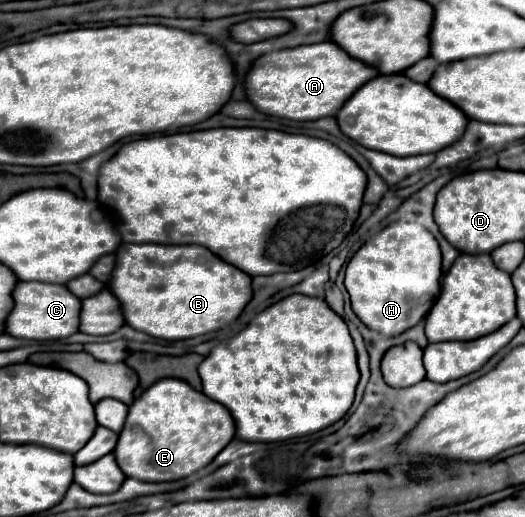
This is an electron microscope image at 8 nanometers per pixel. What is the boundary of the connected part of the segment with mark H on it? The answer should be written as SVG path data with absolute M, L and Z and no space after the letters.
M392 222L372 234L346 266L344 286L358 318L382 334L402 334L416 326L432 308L440 294L438 278L442 274L440 248L436 238L420 224Z

